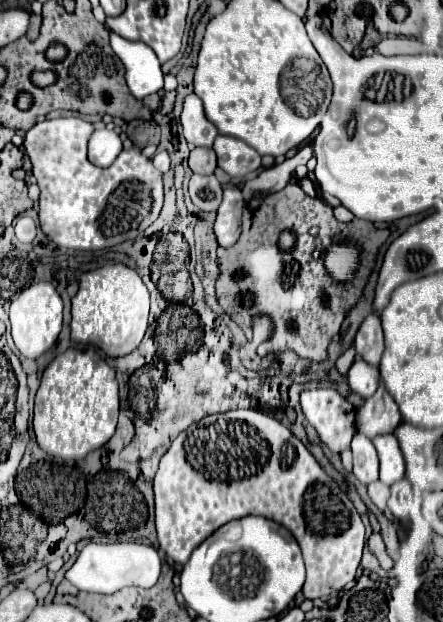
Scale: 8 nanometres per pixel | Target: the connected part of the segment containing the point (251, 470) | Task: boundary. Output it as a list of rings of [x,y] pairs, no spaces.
[[[257,410],[211,414],[189,426],[173,440],[171,448],[161,458],[153,488],[159,548],[177,564],[185,564],[191,552],[225,522],[257,514],[275,520],[297,538],[307,566],[307,580],[303,586],[305,598],[329,600],[355,580],[365,544],[365,526],[359,512],[337,482],[317,464],[305,444],[281,422]]]

